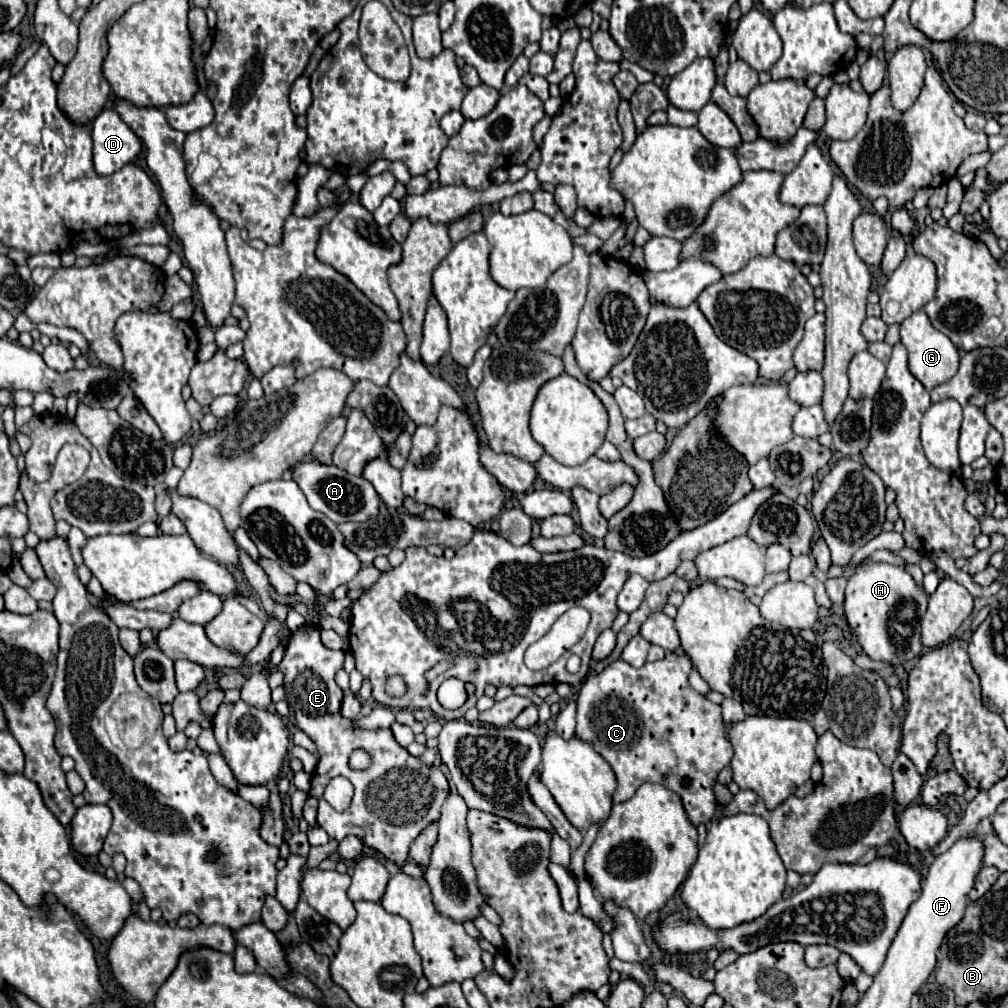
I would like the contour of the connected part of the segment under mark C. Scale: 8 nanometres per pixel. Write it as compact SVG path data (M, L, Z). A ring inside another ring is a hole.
M667 653L665 659L645 663L639 669L625 663L623 659L607 665L601 673L587 677L579 691L575 735L581 741L589 743L613 767L619 783L613 795L613 803L623 803L631 799L643 783L655 781L679 793L691 823L699 825L707 823L717 809L713 785L717 773L729 765L733 757L733 747L725 737L721 705L711 703L707 697L703 697L689 685L691 671L691 659L687 655L675 653Z

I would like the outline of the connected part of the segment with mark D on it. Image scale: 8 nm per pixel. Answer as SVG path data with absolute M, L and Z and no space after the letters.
M103 109L91 121L91 137L93 137L93 163L99 175L111 175L119 171L125 163L131 163L141 151L141 139L131 131L131 127L119 117L115 109Z

